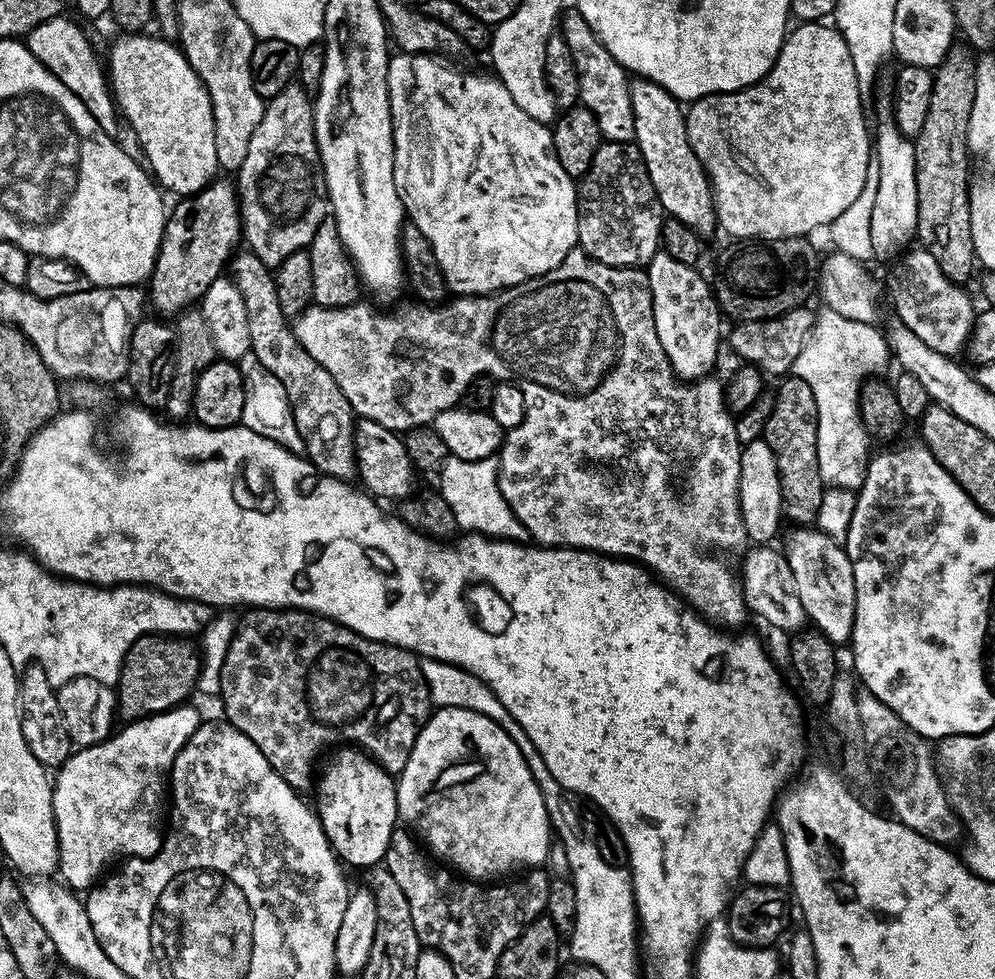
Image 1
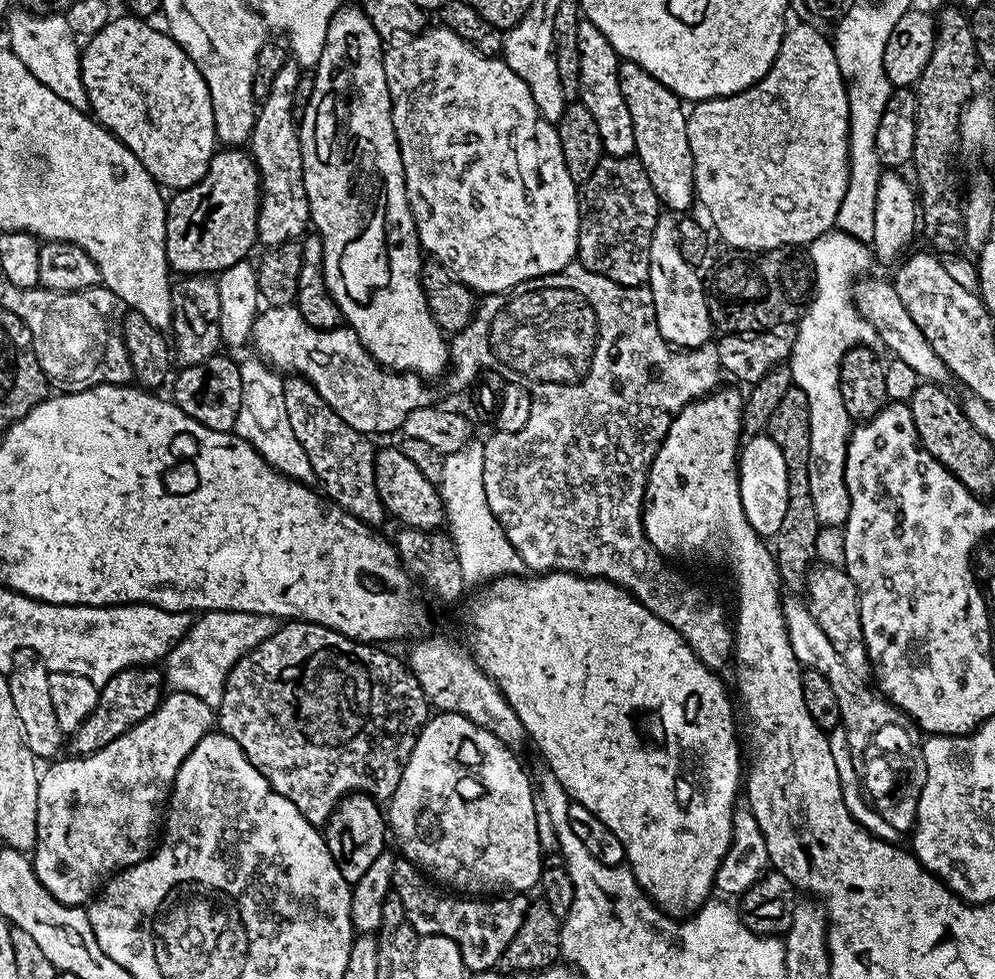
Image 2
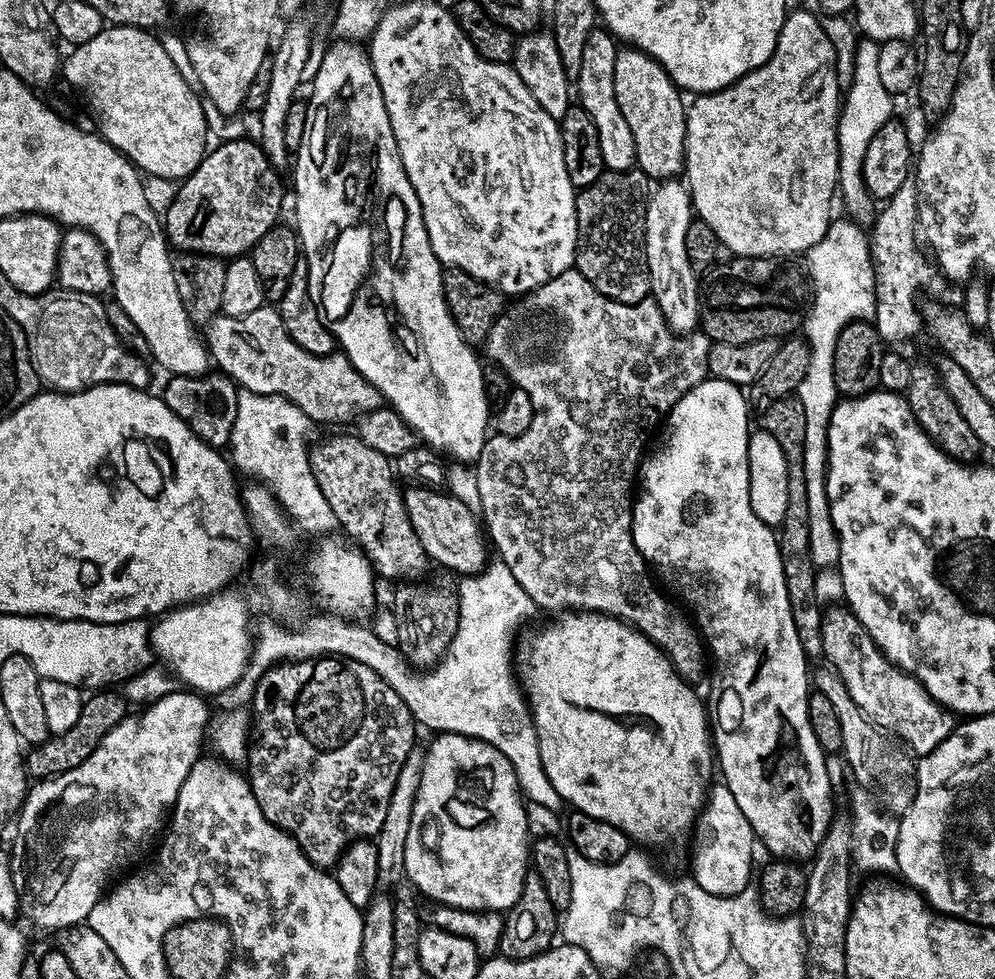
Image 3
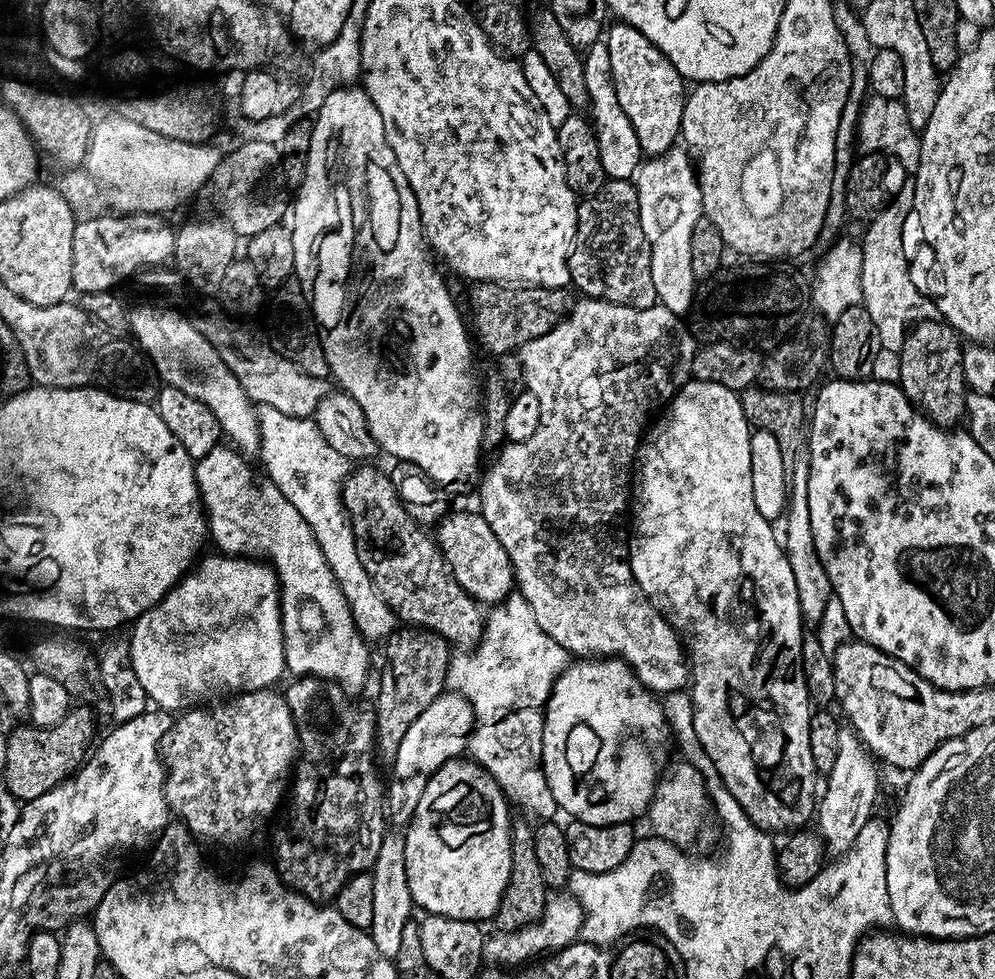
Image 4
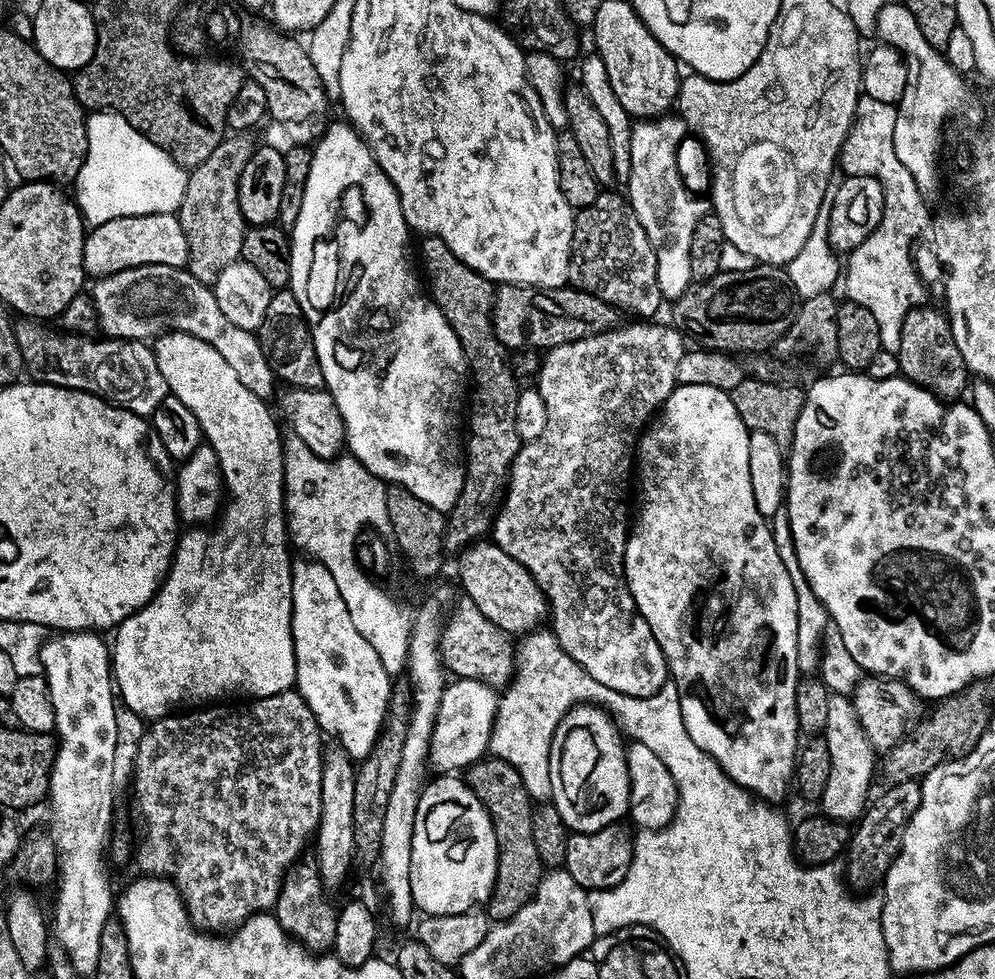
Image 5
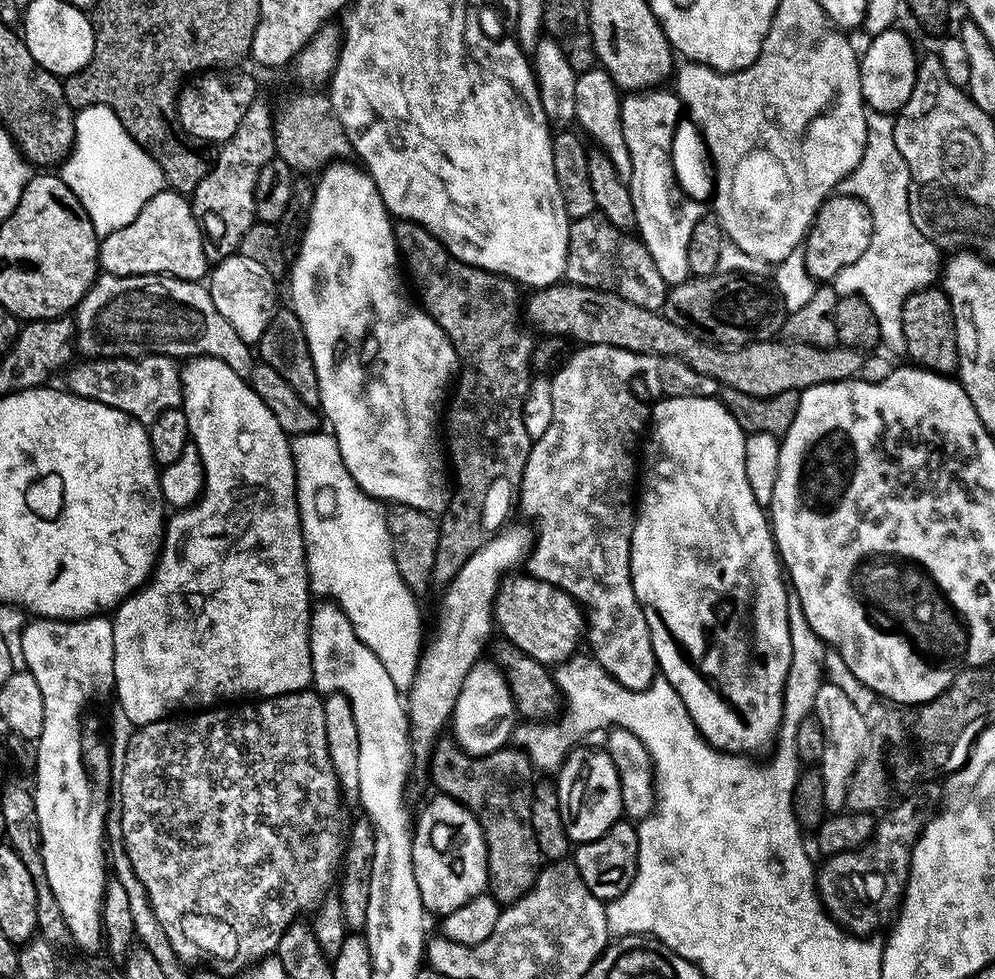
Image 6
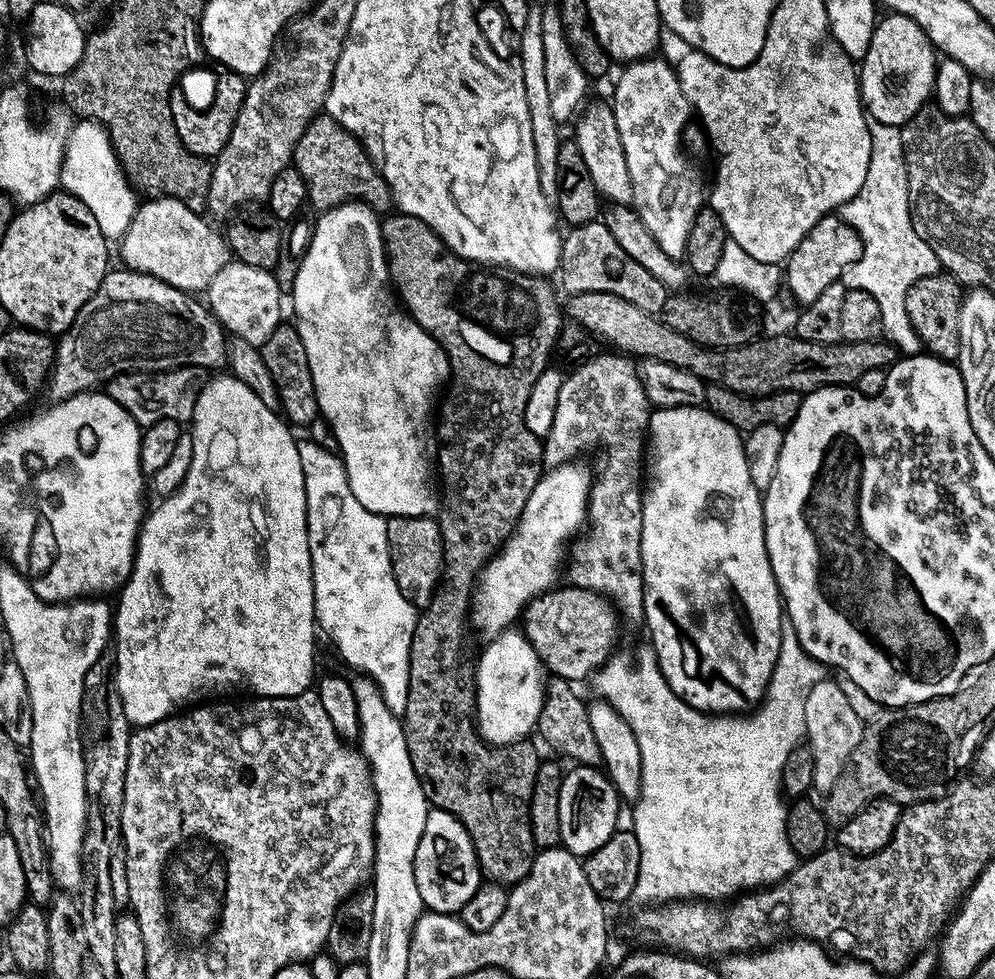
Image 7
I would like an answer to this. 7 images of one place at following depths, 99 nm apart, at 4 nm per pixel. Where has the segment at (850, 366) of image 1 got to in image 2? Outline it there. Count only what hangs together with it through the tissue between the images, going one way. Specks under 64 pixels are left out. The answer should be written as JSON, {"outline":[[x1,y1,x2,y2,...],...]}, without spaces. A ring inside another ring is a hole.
{"outline":[[833,230,823,232,817,240,807,245,806,252,810,257,814,273,814,291,808,311,800,317,795,325,796,341,792,347,790,367,793,385,804,391,806,402,810,406,810,498,814,498,814,510,818,514,821,525,840,526,847,520,850,510,850,498,844,481,850,421,846,414,846,406,842,406,840,363,850,348,863,346,879,349,881,347,878,330,874,330,872,323,857,310,853,292,854,281,867,273,864,271,868,268,870,248,862,241,850,238,850,234]]}

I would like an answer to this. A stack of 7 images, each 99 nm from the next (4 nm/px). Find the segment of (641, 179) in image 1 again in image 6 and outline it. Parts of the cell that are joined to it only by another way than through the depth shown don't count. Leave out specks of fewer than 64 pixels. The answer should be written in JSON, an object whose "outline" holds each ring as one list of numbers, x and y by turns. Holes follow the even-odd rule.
{"outline":[[599,214,569,223,564,276,567,283,613,292,634,306,642,306,642,310,660,312,664,306,666,285,662,274,658,274,658,266,654,266,654,258,650,258,644,241,625,229,614,226]]}

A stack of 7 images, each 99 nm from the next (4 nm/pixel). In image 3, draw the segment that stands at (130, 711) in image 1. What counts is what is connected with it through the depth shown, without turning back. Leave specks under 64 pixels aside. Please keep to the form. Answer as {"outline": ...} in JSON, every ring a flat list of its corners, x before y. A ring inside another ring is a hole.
{"outline":[[93,691,85,699,82,714,78,714,78,722,74,722,74,726,70,726,70,730,66,730,66,734,49,735,46,742,27,749,26,771,29,777,47,778,62,774,66,770,74,770,74,766,86,762,86,758,90,758,90,754,94,754,94,750,100,745,100,739,106,734,110,734,110,730,114,730,114,726,121,724,130,712,123,695,116,693,115,696,112,692,115,691]]}

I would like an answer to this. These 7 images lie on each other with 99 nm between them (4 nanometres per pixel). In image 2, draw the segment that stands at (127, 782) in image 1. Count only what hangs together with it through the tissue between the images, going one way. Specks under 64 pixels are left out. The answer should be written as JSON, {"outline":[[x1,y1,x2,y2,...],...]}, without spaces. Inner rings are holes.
{"outline":[[172,690,161,699,160,706,154,714,150,714,145,720,138,722,138,726,134,726,126,734,114,738,114,742,110,742,110,746,102,746,102,750,98,750,89,756,77,756,67,758,68,760,60,758,49,763,45,767,49,768,40,772,40,781,38,782,38,834,36,835,35,849,30,856,33,869,36,871,42,886,58,900,67,901,72,905,84,906,97,895,98,890,104,887,106,881,113,874,122,872,125,868,132,868,148,859,157,847,158,837,162,832,162,821,166,816,166,805,170,799,172,783,176,780,178,770,182,766,186,754,190,754,190,750,194,750,194,746,198,746,201,738,207,736,209,732,213,731,213,728,213,708,206,706,206,702,202,702,202,698,194,698,194,694]]}

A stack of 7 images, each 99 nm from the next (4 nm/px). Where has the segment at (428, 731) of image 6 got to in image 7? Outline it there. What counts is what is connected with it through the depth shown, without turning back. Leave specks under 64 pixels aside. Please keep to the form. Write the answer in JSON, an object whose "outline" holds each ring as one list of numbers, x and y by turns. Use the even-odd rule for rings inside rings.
{"outline":[[578,463,561,464,541,475,512,535,480,571,472,594,470,624,485,641,509,631,515,625,512,623,521,619,525,604,557,583,556,571,562,568,560,555,565,555,566,545,585,527,586,505,594,483]]}

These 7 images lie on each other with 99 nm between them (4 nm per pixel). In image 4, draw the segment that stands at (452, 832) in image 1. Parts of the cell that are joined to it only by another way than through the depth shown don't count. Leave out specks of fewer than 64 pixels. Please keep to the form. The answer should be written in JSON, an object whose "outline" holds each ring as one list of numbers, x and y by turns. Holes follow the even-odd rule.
{"outline":[[468,758,446,762,426,782,422,798,403,833,406,850,406,878,417,909,455,920,491,921,502,902,506,882,510,880,510,842,513,821,508,820,510,801,485,768]]}

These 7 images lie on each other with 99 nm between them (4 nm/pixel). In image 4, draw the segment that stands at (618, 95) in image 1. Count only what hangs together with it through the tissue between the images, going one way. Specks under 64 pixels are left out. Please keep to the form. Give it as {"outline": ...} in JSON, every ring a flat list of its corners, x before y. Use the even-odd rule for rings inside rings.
{"outline":[[597,42,583,53,584,73,586,74,586,94,591,123,596,130,596,141,602,158,602,170,609,180,632,180,636,169,642,163,642,153,638,134,626,118,626,110,618,103,618,94,614,94,614,74,610,70,610,50,607,43]]}

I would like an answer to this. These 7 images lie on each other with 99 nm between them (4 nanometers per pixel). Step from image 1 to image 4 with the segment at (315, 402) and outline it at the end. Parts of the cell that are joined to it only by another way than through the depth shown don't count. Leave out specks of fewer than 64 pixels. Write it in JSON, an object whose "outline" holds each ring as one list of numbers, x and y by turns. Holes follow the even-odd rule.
{"outline":[[360,468,357,472,349,471,342,484,342,499,360,549,362,566,366,574,370,574,372,584,379,590,380,597,390,606,397,621,408,626,428,628,431,632,437,632,442,639,448,641,449,645,457,649,475,649,484,636,485,613,478,601,466,590,462,590,462,586,458,586,454,574,449,570,448,563,440,552,440,545,429,533,427,536,424,533,427,531,422,530,421,525,417,524,411,511,401,500,394,480,376,468]]}

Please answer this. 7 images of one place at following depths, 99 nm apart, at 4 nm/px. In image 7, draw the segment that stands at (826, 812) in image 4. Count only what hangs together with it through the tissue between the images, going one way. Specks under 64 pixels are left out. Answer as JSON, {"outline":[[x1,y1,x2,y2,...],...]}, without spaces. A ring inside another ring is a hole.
{"outline":[[825,678,810,690,810,699,806,702,806,726,808,734,806,746,814,754,814,782,813,789,820,794,826,794,838,782,842,770,848,765,850,754,858,746,858,742,864,737,866,724,854,714,849,699,842,692,837,681]]}

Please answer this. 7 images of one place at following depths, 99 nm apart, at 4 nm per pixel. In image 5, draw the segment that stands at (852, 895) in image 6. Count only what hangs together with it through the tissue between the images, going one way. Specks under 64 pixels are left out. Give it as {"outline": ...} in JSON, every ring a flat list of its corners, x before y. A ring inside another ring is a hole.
{"outline":[[903,780,897,784,889,783,887,787,888,789,877,800,875,797,865,808,863,816,855,825,848,841,846,880,853,889,864,888,856,890,871,889,868,888,871,884,879,885,883,881,890,866,896,860,896,856,900,853,906,826,910,818,914,818,914,810,918,810,920,780]]}

